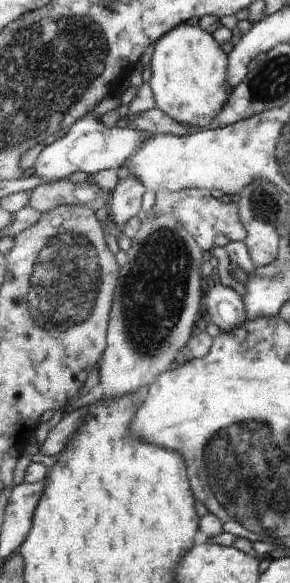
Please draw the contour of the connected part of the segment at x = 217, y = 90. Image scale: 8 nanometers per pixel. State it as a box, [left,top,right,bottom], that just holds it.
[151,22,233,130]

